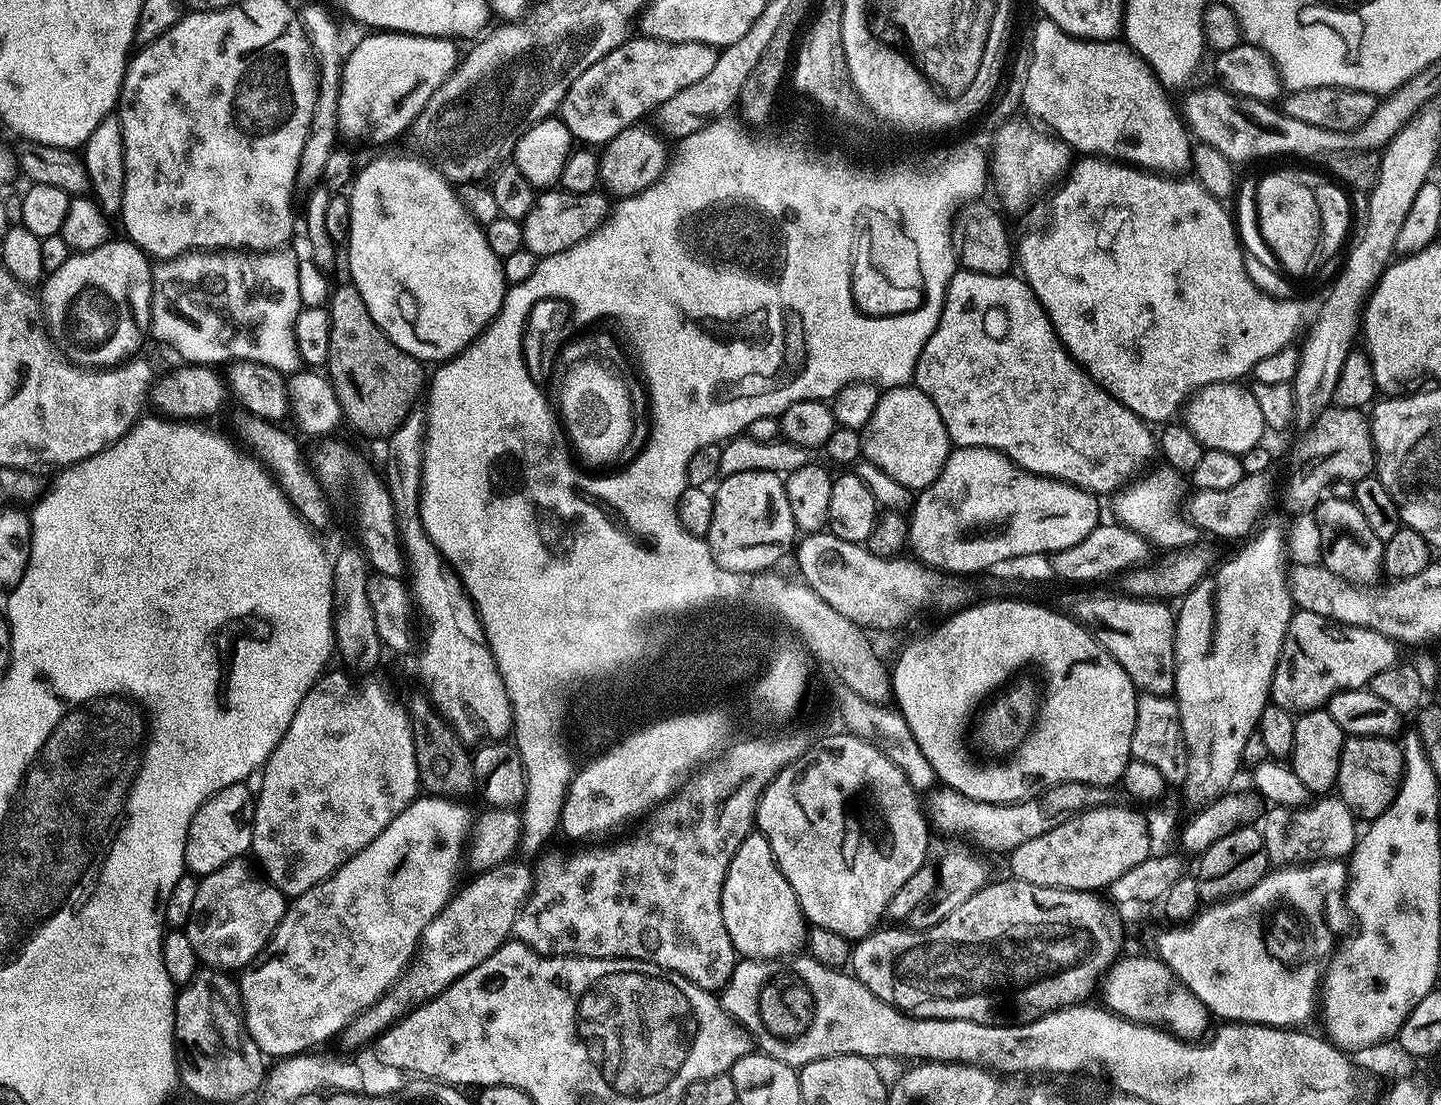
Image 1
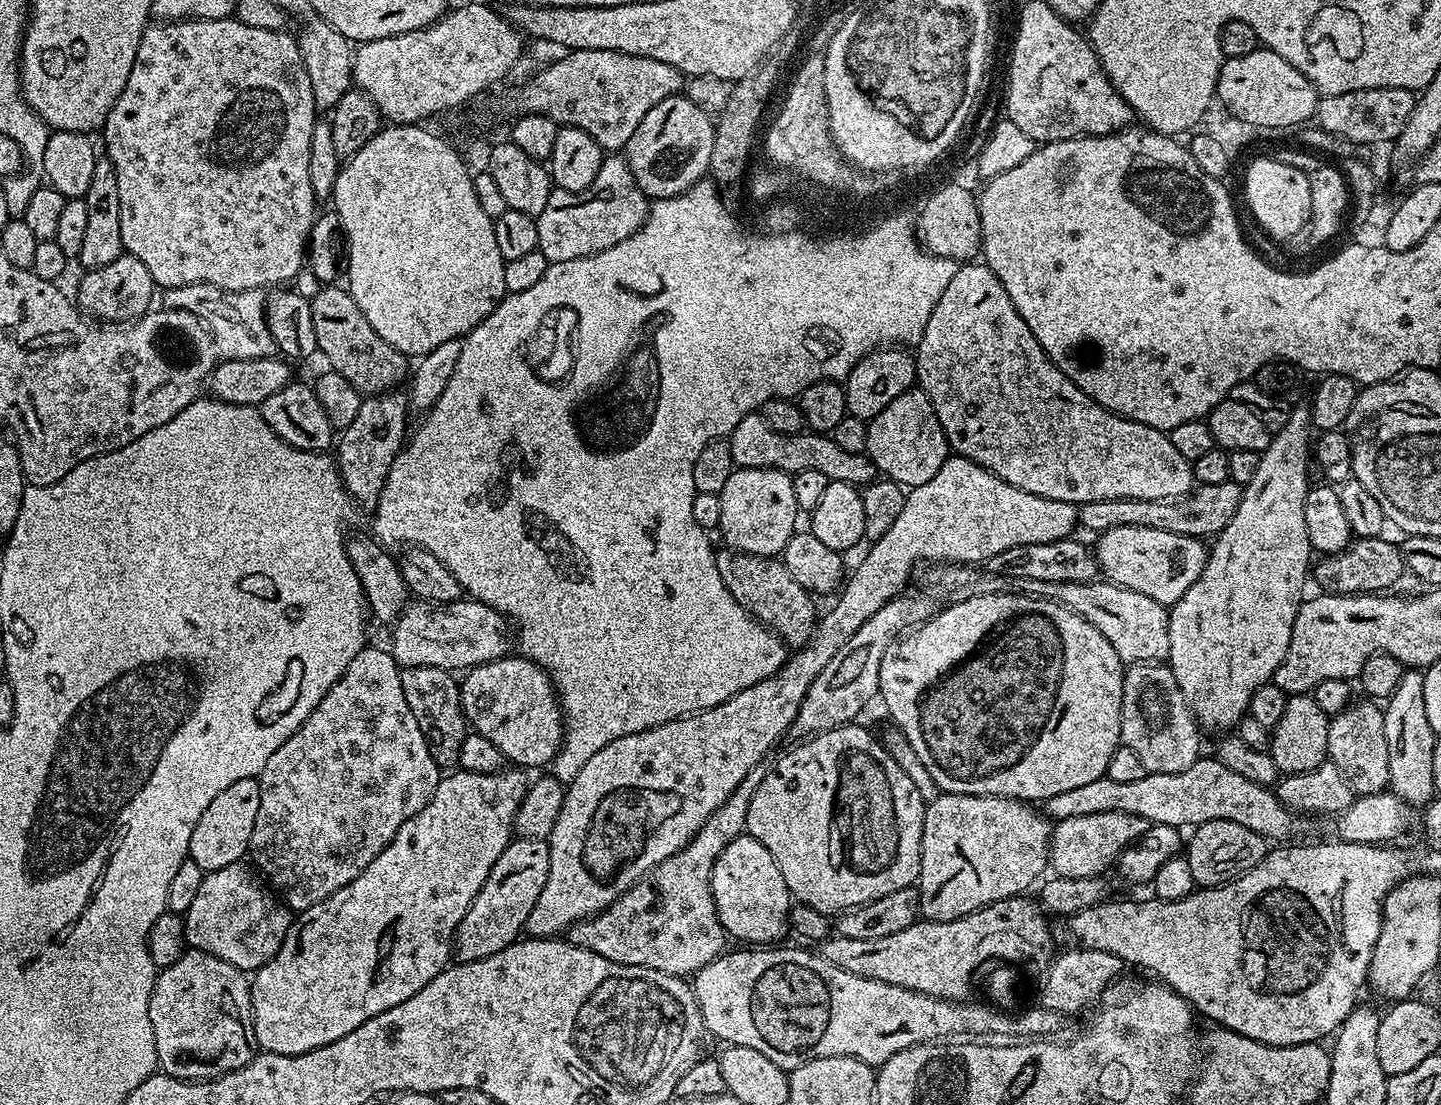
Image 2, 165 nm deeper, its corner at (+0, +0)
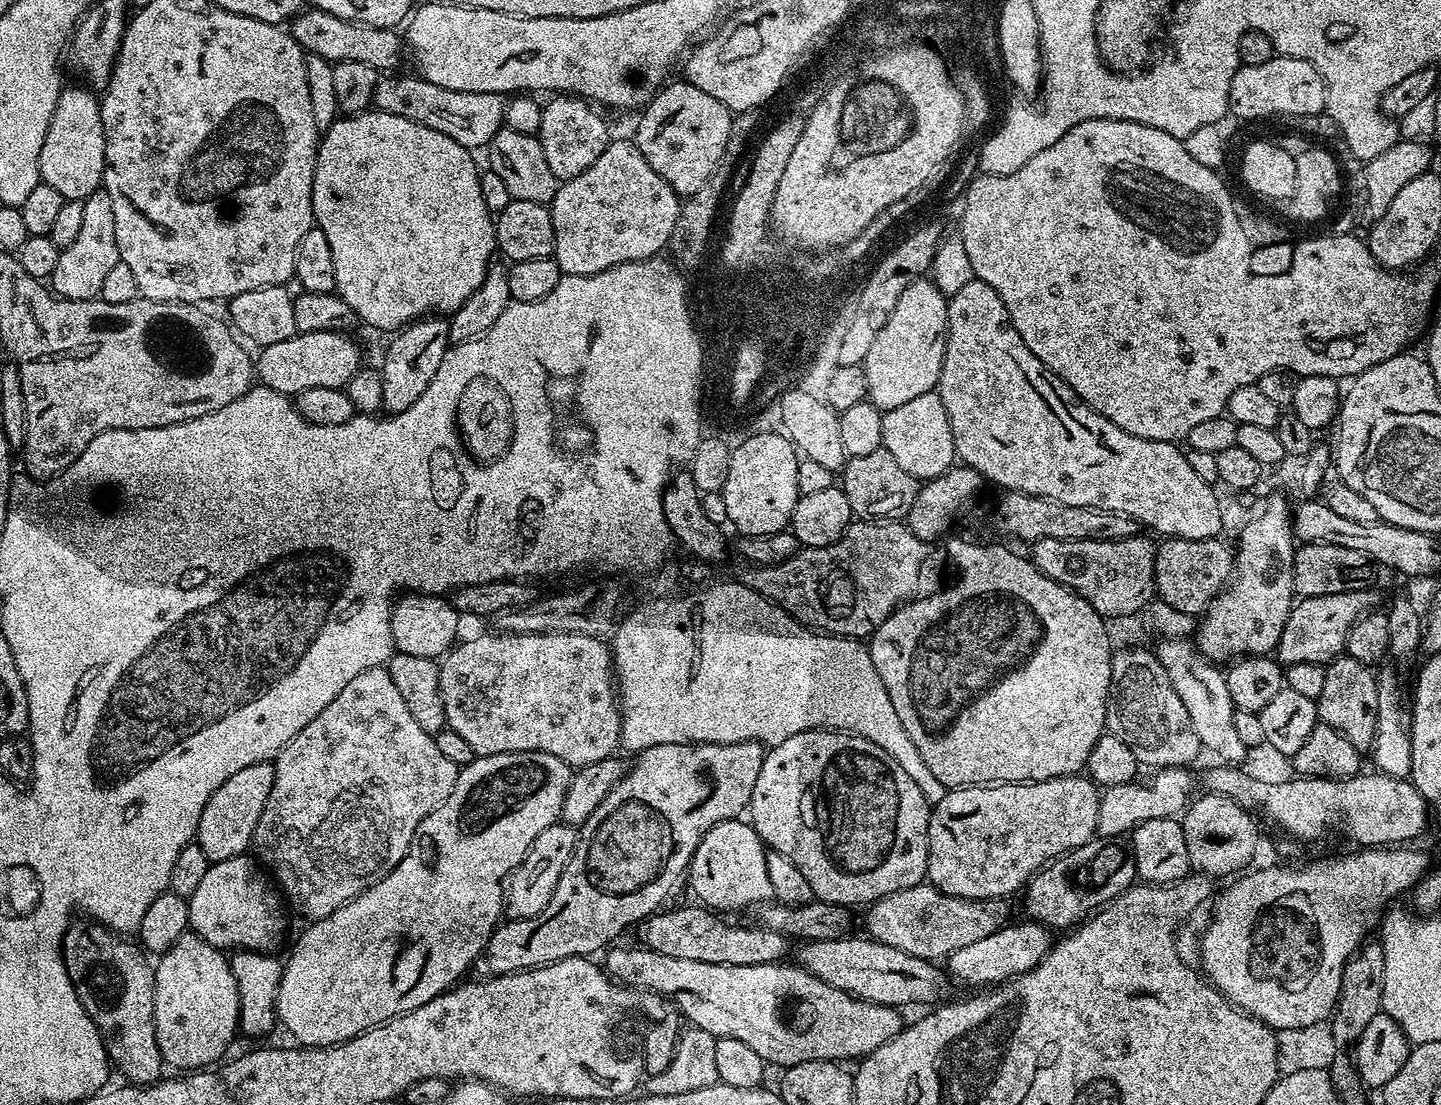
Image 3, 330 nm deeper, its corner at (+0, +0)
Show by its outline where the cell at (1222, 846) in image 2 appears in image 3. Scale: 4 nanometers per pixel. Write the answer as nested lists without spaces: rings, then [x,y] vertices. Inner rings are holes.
[[[1209,791],[1203,795],[1197,795],[1182,813],[1180,825],[1182,834],[1186,834],[1186,851],[1190,854],[1192,868],[1197,873],[1208,878],[1231,877],[1249,867],[1247,864],[1251,862],[1252,855],[1260,844],[1260,832],[1256,829],[1257,817],[1234,802],[1234,798]]]

